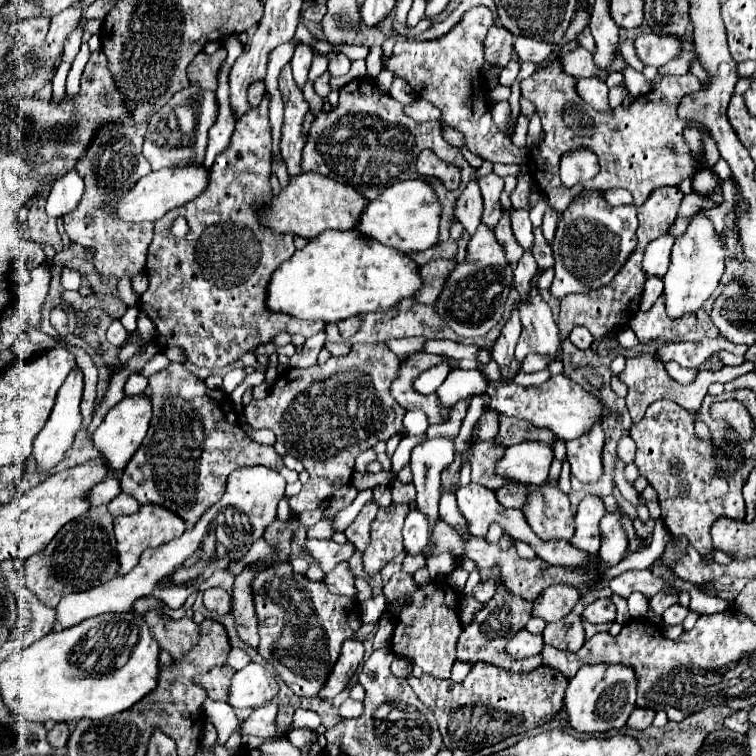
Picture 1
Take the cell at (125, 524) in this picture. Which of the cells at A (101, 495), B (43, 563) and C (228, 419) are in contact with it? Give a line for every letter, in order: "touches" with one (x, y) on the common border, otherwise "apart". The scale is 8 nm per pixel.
A: apart
B: touches (116, 546)
C: touches (169, 509)

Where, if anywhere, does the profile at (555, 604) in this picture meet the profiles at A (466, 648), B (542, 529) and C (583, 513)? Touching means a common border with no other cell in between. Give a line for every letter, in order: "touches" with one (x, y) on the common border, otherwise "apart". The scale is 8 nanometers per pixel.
A: touches (532, 609)
B: apart
C: apart

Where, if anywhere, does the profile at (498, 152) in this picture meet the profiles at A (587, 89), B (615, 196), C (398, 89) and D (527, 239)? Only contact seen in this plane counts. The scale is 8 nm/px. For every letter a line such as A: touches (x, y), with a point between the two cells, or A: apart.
A: apart
B: apart
C: touches (407, 83)
D: apart

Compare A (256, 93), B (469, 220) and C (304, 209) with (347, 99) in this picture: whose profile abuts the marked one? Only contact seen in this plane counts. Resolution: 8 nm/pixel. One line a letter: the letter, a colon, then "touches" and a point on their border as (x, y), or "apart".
A: apart
B: touches (458, 197)
C: touches (338, 181)

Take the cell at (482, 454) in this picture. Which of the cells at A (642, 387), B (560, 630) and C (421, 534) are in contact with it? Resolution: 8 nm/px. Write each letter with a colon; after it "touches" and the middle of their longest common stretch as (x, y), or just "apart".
A: apart
B: apart
C: apart

